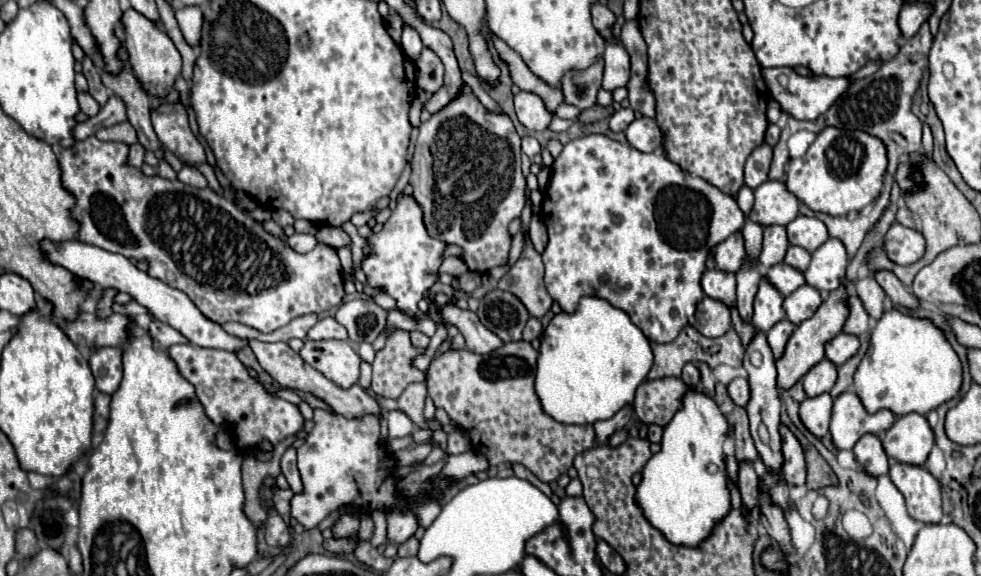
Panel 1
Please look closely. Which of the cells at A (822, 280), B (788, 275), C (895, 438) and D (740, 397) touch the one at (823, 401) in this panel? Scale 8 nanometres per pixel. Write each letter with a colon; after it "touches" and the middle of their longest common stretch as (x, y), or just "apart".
A: apart
B: apart
C: apart
D: apart

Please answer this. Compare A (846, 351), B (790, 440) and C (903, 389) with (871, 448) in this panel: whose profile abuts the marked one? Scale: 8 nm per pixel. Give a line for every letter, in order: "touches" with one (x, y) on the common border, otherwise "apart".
A: apart
B: apart
C: apart

